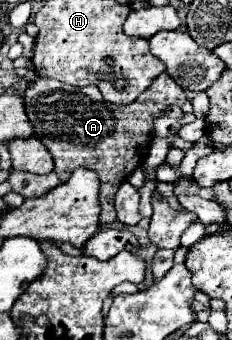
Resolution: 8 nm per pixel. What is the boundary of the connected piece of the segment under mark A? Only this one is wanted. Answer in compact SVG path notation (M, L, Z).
M160 75L140 99L130 105L114 105L104 101L96 85L72 87L56 79L38 79L24 93L26 113L34 127L34 135L46 145L56 163L56 173L64 183L76 167L88 167L100 175L102 187L108 187L108 215L100 215L102 225L116 219L114 195L126 181L126 159L132 153L132 171L144 163L152 141L154 119L160 117L172 103L186 103L184 89L168 75Z

